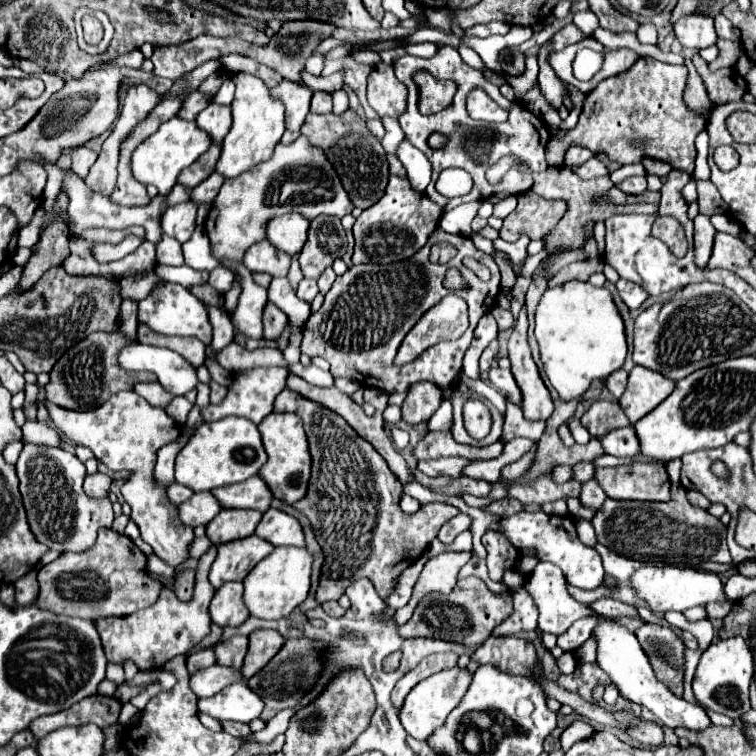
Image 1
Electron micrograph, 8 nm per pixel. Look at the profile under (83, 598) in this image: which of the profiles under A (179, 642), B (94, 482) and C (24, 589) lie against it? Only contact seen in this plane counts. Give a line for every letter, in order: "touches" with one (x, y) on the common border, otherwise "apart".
A: touches (135, 611)
B: apart
C: touches (39, 587)

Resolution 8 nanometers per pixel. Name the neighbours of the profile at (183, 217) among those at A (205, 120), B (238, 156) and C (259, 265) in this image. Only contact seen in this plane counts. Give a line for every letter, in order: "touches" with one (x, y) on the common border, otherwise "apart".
A: apart
B: apart
C: apart

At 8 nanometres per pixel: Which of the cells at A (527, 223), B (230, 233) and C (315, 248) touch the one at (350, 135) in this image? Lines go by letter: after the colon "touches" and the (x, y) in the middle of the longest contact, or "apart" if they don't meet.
A: apart
B: touches (332, 165)
C: apart

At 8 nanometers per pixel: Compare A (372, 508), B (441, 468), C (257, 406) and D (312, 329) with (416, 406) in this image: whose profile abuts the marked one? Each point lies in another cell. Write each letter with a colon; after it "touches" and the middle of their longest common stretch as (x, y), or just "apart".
A: apart
B: apart
C: apart
D: touches (424, 380)

